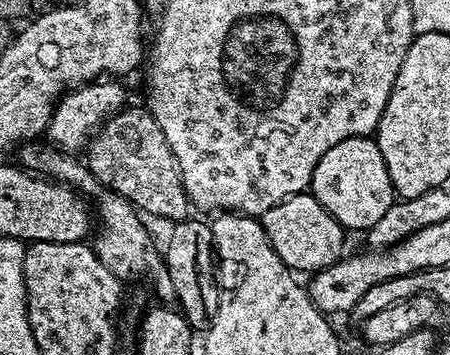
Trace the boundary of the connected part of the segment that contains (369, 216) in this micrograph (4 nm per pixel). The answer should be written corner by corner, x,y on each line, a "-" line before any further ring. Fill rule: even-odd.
371,136
350,138
341,140
341,144
333,144
333,148
329,148
329,152
317,160
309,190
347,232
366,232
376,226
397,198
395,189
391,187
385,160
379,151
379,143

